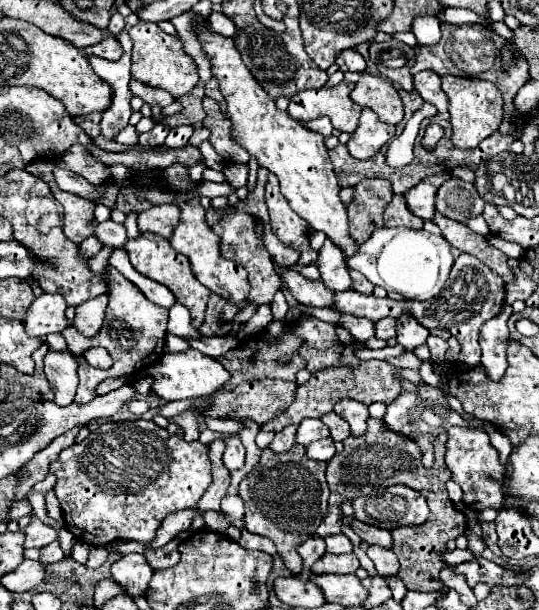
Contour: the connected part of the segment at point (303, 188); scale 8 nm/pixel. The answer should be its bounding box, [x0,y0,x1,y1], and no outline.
[199,23,359,257]

